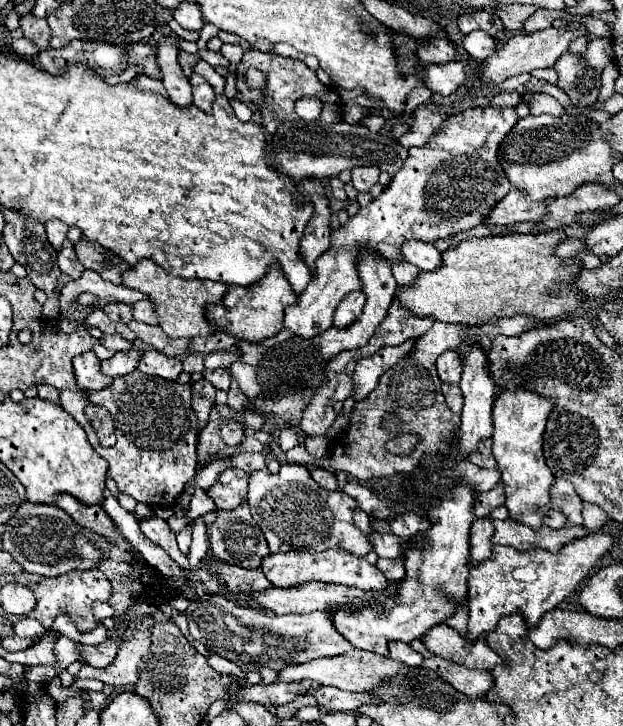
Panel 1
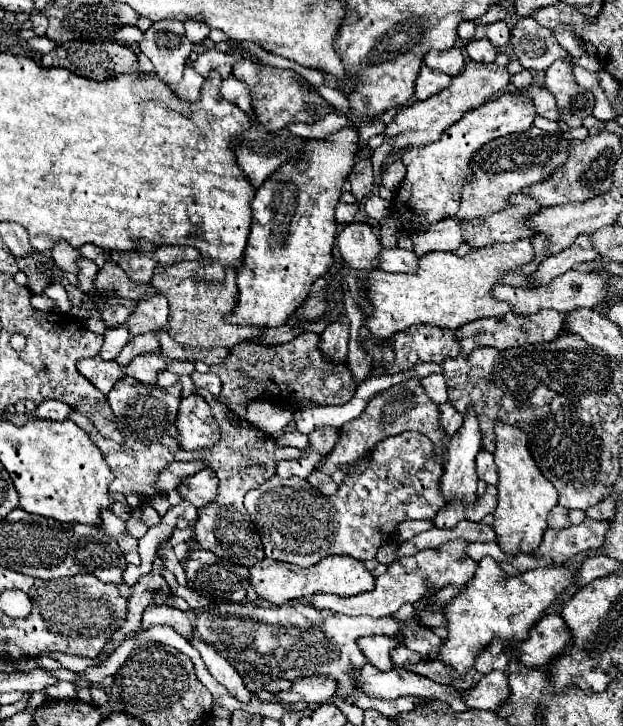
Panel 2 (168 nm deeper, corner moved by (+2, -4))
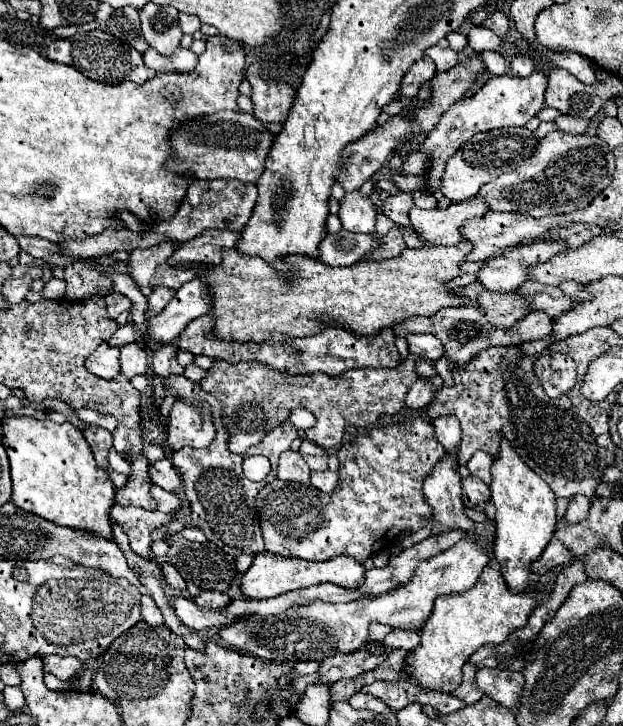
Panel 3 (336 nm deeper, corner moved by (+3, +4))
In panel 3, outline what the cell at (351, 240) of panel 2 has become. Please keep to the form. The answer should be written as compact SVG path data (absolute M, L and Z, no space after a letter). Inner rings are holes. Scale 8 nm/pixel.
M345 192L339 200L339 220L349 232L373 232L377 206L369 196L361 196L361 192Z

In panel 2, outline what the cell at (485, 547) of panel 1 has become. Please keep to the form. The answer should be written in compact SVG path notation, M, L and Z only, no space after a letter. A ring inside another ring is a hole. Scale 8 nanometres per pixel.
M452 540L442 544L440 548L434 550L422 550L414 556L406 556L406 558L398 558L388 566L388 572L376 578L376 588L372 592L366 594L358 594L358 596L334 596L334 594L314 594L310 598L310 604L318 610L332 610L338 614L346 614L346 616L374 616L374 618L386 618L392 616L394 612L398 612L398 608L406 602L414 604L420 598L426 596L426 592L430 590L440 590L444 586L462 586L468 584L468 580L474 576L478 562L472 560L470 556L466 556L466 548L470 546L470 542L466 540Z

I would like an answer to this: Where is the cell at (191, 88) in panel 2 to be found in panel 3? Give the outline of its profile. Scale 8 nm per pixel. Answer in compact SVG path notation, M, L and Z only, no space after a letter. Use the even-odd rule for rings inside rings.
M149 46L143 58L145 64L155 72L191 72L193 66L197 64L197 54L185 48L179 48L173 56L161 56L155 48Z

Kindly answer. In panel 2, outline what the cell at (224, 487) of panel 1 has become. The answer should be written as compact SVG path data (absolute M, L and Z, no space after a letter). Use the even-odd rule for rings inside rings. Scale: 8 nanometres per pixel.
M206 468L206 470L190 476L188 478L188 486L184 482L184 484L178 486L178 490L194 506L198 506L198 508L206 506L206 504L216 500L216 494L218 494L218 476L214 476L212 468Z

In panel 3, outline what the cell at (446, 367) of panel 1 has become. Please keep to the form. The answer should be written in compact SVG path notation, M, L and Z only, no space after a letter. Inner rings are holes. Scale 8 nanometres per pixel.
M417 380L417 384L413 384L409 394L405 396L405 408L409 410L425 408L433 400L433 396L435 396L433 384L429 384L427 380Z

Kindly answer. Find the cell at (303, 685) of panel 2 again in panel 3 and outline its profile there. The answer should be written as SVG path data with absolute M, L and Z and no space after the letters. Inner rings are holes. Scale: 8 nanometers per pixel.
M385 644L379 646L379 654L369 652L369 648L361 648L361 652L349 652L349 656L329 656L323 660L319 672L321 672L321 680L319 682L327 682L333 684L341 678L355 678L361 672L373 670L375 666L379 666L381 662L385 662L385 658L391 654L393 648L385 648Z

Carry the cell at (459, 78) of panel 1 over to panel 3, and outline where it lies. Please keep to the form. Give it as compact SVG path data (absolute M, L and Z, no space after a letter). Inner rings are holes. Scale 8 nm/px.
M427 56L415 64L411 64L411 68L407 70L405 78L401 80L401 94L409 96L409 98L415 98L419 88L431 80L435 76L435 64L433 60L429 60Z

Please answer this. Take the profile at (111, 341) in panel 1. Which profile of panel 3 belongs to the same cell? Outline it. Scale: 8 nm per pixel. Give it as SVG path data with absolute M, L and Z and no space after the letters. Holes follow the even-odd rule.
M125 324L125 326L119 326L119 330L109 338L109 344L121 348L133 340L137 340L137 332L135 332L133 324Z

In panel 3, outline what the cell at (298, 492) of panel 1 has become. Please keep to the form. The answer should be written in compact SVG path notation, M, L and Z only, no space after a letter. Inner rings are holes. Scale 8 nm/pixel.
M427 418L379 424L355 434L339 448L339 484L331 494L317 492L311 484L269 482L257 496L257 510L265 550L285 558L323 562L347 554L365 562L385 550L401 532L423 528L431 520L429 504L421 496L423 480L433 472L445 450L435 440Z

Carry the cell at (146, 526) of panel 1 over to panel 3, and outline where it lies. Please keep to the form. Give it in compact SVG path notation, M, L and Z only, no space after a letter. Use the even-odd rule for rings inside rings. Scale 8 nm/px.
M161 564L161 570L163 570L163 580L167 582L167 586L171 586L175 590L181 590L181 592L187 590L185 580L181 578L181 574L171 564Z

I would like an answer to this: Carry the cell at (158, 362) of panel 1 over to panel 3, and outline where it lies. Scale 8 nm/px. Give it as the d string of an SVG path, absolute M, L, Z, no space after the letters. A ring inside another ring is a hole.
M139 342L125 344L121 348L121 374L127 378L133 378L137 374L147 374L147 352Z

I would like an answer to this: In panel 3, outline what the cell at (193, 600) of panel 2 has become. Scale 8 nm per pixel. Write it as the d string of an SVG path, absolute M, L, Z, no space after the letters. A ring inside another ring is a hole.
M205 590L201 592L197 598L193 598L193 602L201 608L225 608L231 600L227 594L221 594L221 592L211 592L211 590Z

